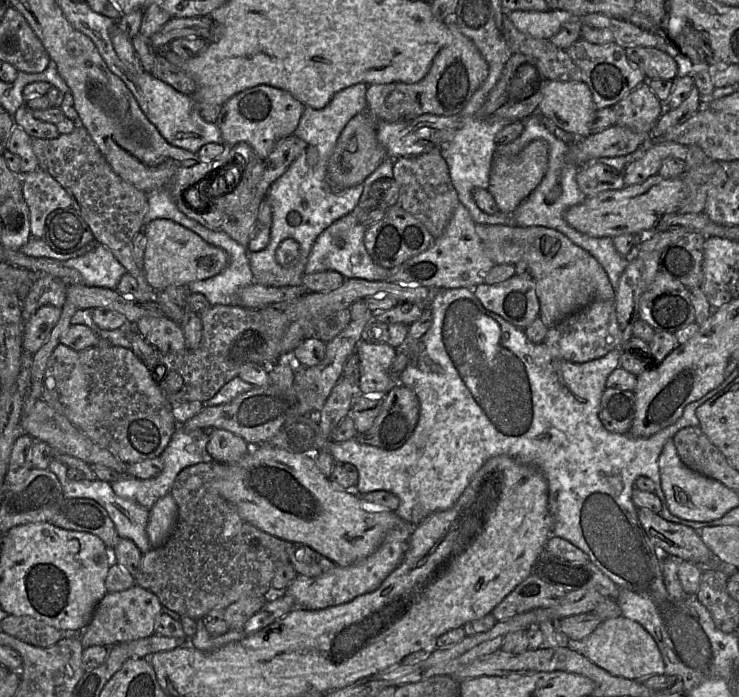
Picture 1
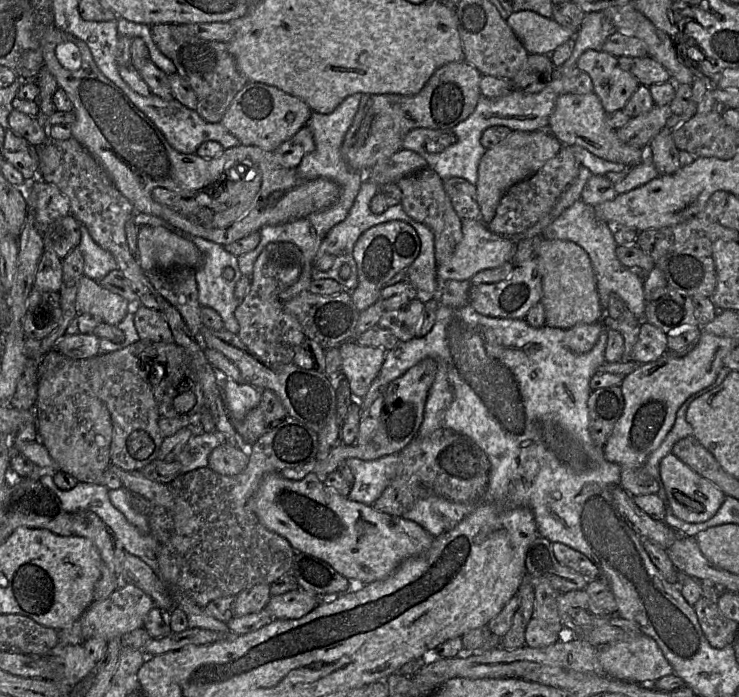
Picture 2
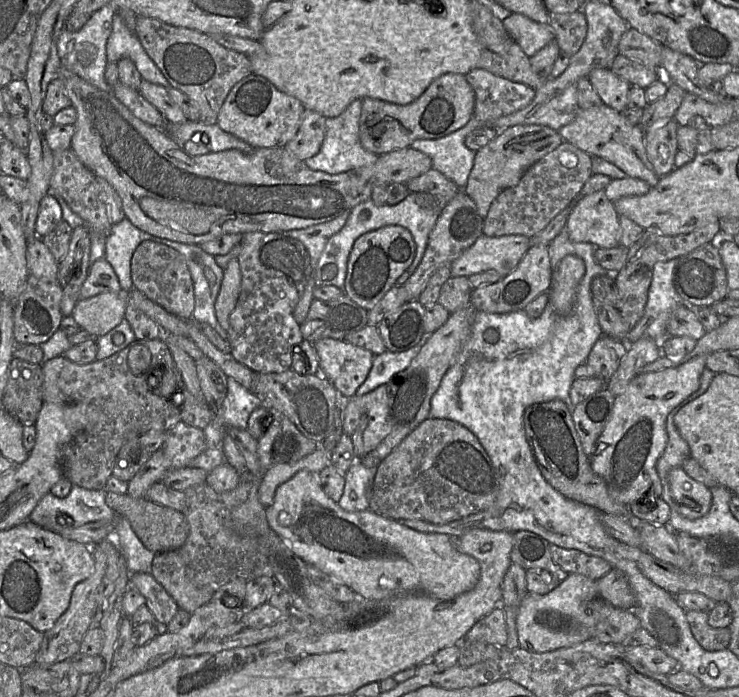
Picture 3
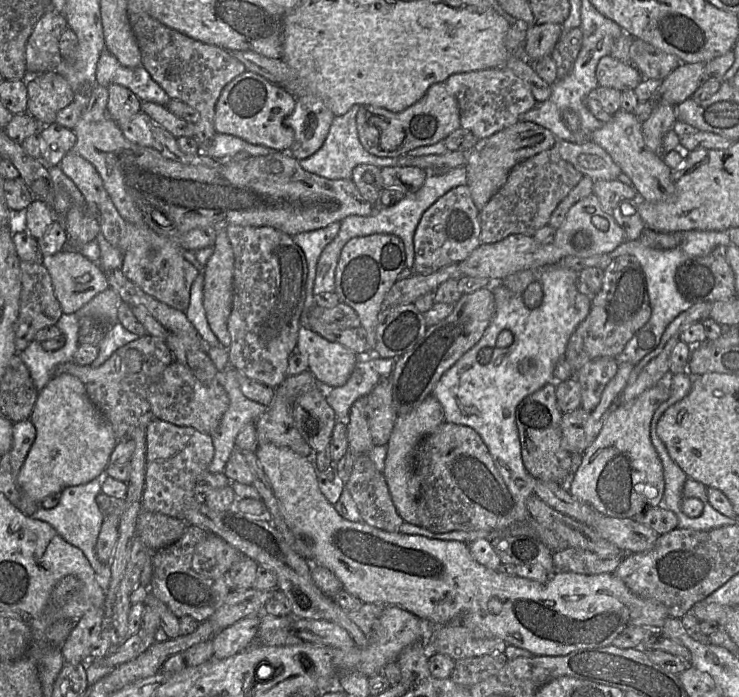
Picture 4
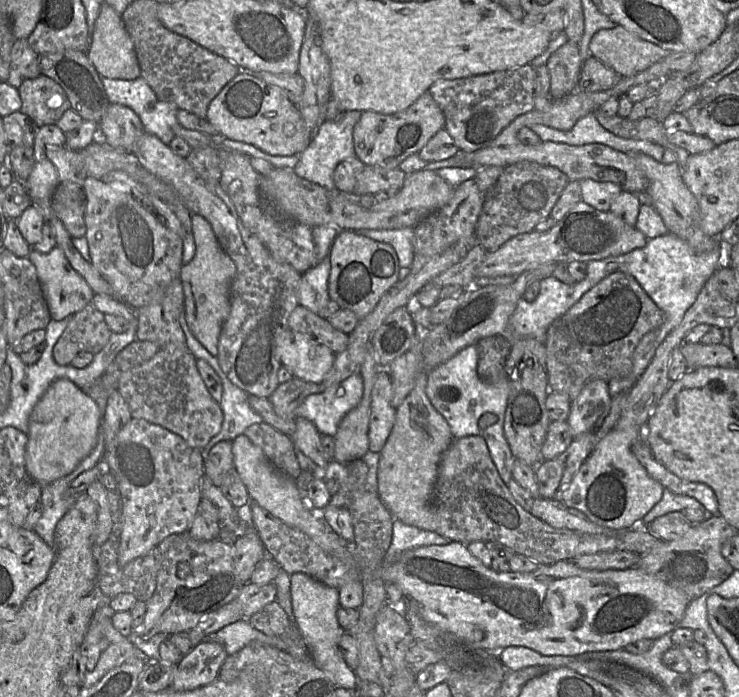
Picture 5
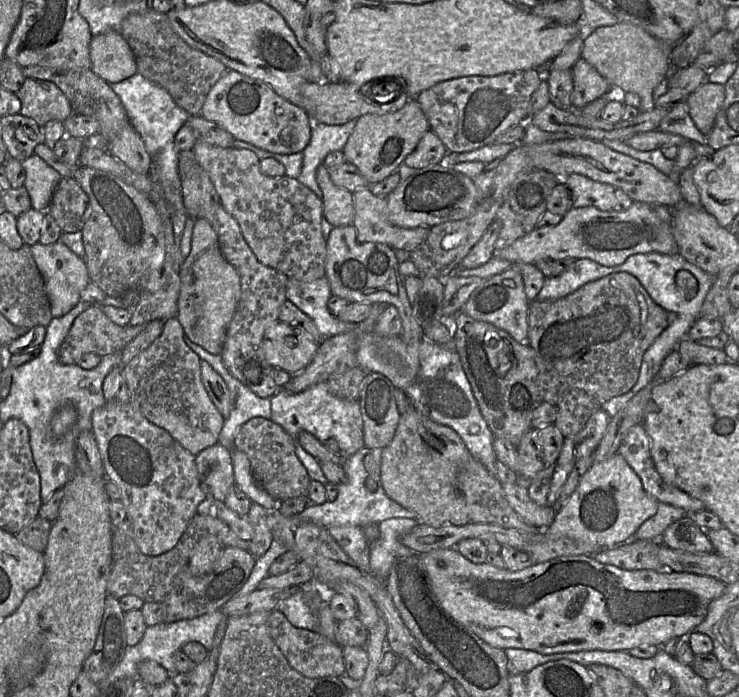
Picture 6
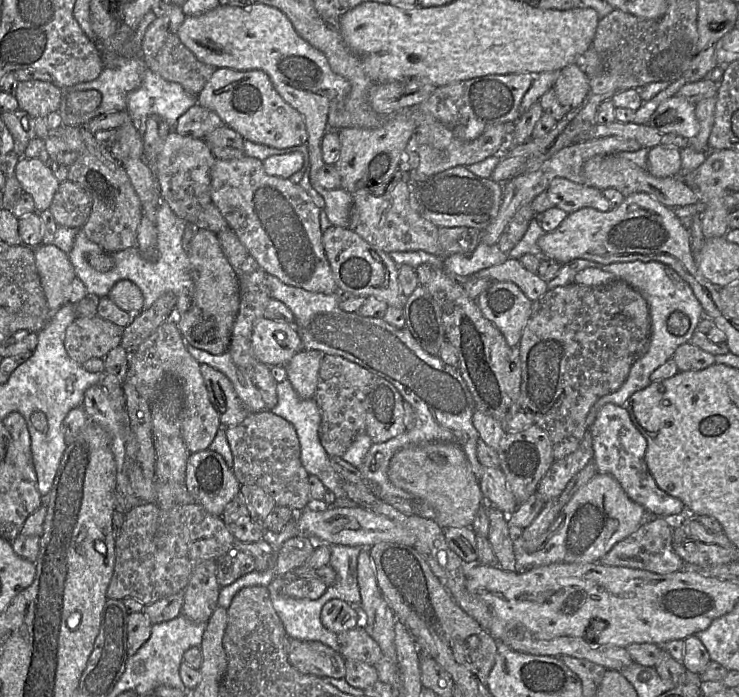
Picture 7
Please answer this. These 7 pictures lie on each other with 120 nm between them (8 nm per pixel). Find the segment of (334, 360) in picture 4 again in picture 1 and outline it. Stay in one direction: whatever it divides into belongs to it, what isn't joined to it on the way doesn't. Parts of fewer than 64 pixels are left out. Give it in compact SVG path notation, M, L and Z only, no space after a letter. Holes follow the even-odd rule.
M362 340L356 347L360 360L358 387L360 395L388 393L399 380L392 380L390 366L397 355L397 349L386 343L370 343Z

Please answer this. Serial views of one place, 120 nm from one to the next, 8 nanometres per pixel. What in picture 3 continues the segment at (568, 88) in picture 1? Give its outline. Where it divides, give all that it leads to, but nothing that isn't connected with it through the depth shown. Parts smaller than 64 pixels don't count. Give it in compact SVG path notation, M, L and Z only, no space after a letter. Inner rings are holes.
M604 103L590 109L579 109L576 117L560 128L558 133L564 141L575 145L591 156L598 156L611 162L627 176L641 179L650 187L656 186L660 179L647 157L643 129L639 125L630 123L620 112Z

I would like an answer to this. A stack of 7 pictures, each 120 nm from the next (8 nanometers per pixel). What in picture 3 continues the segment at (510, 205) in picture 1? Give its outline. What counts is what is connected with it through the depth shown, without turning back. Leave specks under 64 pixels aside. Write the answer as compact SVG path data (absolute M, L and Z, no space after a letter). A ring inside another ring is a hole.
M515 125L500 130L488 144L476 151L474 164L464 192L472 198L483 220L494 199L504 190L517 185L534 163L563 143L558 131L543 125Z

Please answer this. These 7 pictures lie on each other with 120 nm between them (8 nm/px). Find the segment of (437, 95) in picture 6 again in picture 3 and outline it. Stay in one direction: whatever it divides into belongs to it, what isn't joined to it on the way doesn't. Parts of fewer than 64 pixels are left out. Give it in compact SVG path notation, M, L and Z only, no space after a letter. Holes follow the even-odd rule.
M475 68L465 77L475 92L473 116L484 126L493 126L501 116L525 108L535 96L535 89L531 86L496 76L484 69Z

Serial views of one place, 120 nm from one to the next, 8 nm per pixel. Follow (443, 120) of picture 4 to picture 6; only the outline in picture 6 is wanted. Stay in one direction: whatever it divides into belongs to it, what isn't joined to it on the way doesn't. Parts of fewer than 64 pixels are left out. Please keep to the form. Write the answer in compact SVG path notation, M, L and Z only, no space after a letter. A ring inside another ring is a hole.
M411 99L395 112L360 116L342 151L346 162L354 164L368 183L373 185L397 171L429 130L429 122L419 103Z

